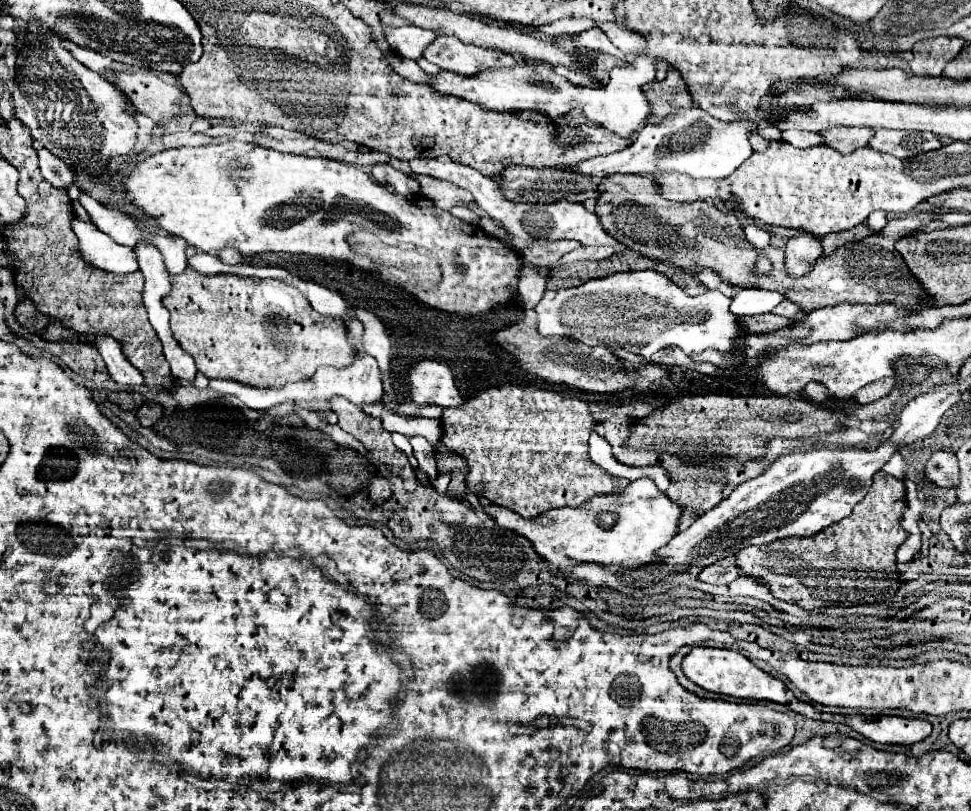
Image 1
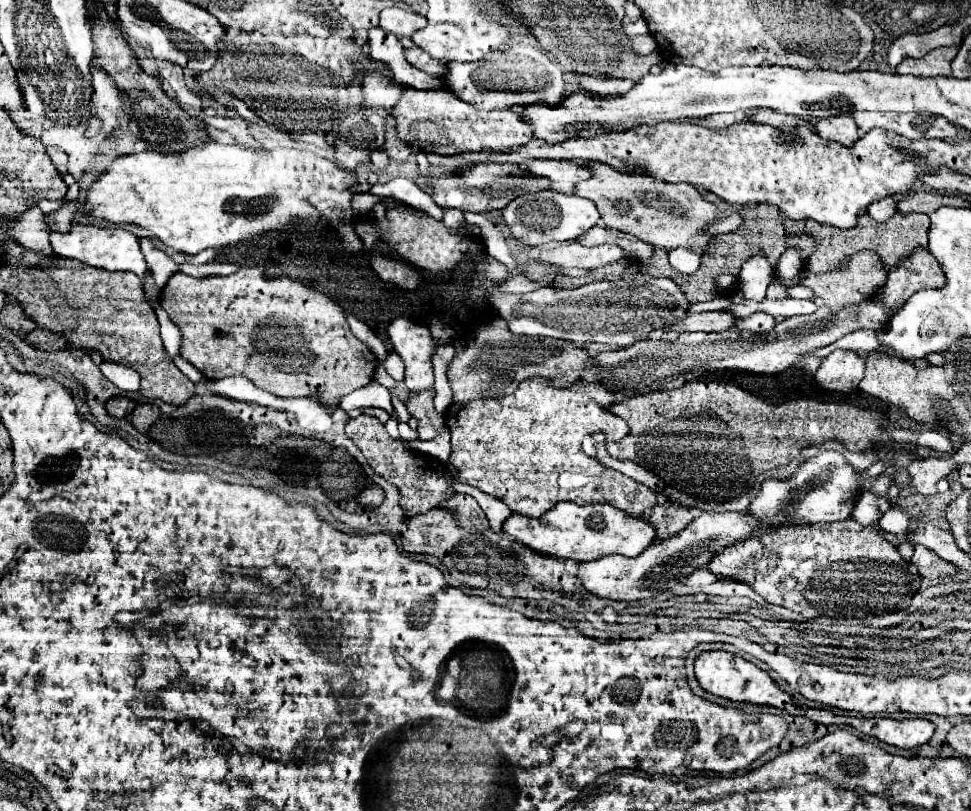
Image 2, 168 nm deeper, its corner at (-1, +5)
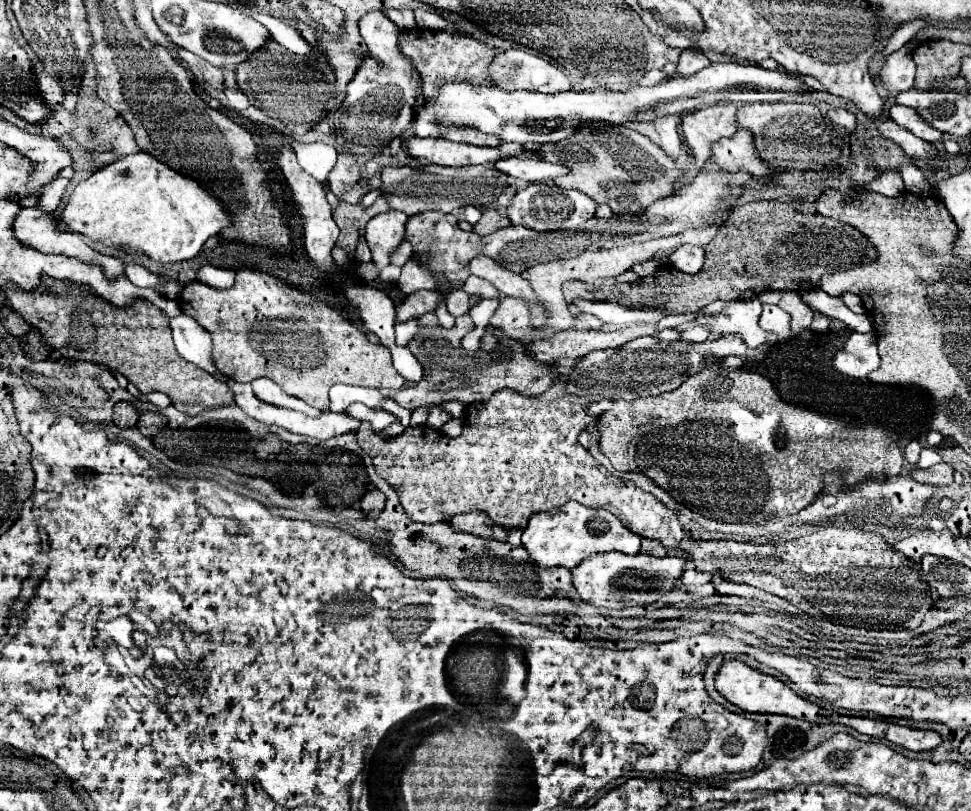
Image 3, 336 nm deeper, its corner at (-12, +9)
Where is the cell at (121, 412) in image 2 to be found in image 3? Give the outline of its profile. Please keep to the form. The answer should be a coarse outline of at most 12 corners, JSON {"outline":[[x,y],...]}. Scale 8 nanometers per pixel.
{"outline":[[132,403],[114,405],[112,423],[118,427],[134,427],[138,411]]}

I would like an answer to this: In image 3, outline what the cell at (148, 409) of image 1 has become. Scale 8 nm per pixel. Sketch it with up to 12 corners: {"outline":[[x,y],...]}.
{"outline":[[154,411],[142,413],[136,423],[140,433],[154,437],[168,419]]}

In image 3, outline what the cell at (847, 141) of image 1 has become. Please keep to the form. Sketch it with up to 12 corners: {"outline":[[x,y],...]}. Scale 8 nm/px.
{"outline":[[844,107],[828,111],[828,119],[840,129],[852,133],[856,115]]}

